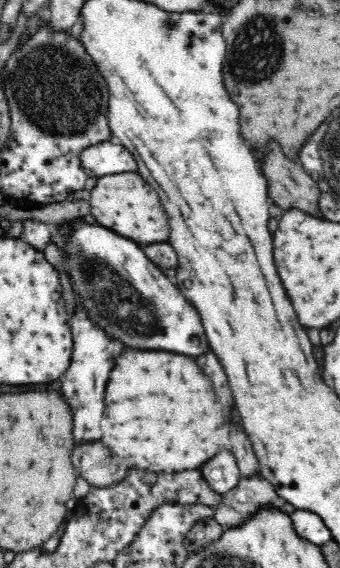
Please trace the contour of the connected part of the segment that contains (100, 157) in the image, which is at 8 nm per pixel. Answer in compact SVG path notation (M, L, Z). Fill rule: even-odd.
M116 140L99 141L79 153L83 172L87 177L100 178L106 175L137 171L131 152Z

